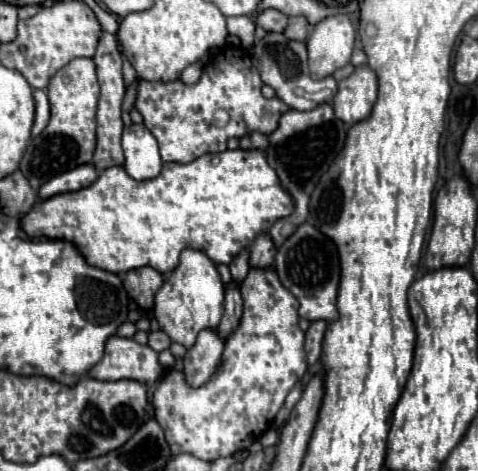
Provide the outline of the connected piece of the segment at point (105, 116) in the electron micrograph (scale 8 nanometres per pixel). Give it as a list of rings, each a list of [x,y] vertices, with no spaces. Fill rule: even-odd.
[[[102,33],[96,55],[94,55],[96,67],[98,67],[98,81],[100,81],[100,101],[98,101],[98,113],[96,113],[96,123],[98,123],[98,145],[94,153],[94,167],[98,173],[102,173],[108,167],[114,165],[124,165],[124,153],[120,147],[120,135],[122,135],[122,99],[124,99],[124,79],[122,79],[122,57],[116,49],[116,39],[110,33]]]

